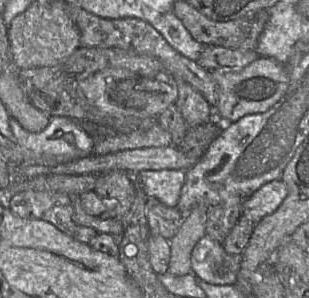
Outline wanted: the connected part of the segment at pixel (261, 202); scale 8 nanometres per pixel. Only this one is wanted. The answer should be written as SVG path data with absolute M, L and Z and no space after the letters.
M281 178L262 185L253 195L244 200L241 216L255 225L272 214L288 194L286 184Z

